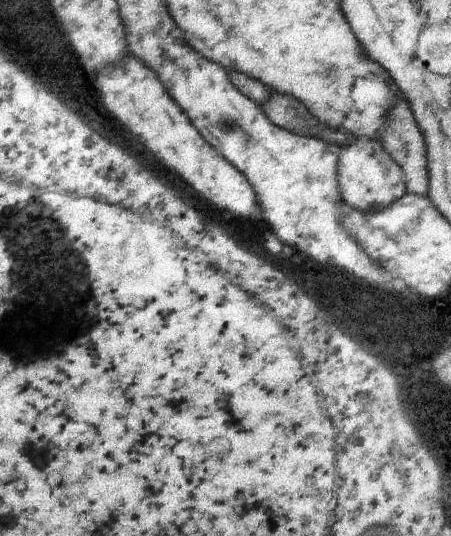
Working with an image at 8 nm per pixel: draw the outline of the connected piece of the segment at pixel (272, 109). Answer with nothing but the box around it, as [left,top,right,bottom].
[259,91,358,147]

